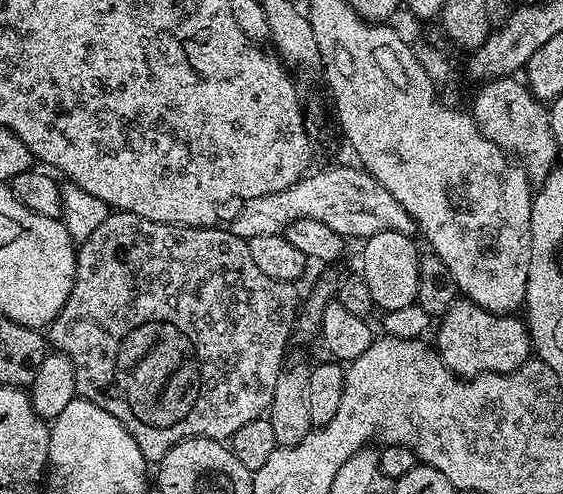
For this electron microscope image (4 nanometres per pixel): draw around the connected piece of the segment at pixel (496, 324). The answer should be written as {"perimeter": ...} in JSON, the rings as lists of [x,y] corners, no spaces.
{"perimeter":[[[457,300],[439,319],[435,349],[440,359],[457,376],[508,374],[517,370],[530,357],[528,327],[523,317],[496,313],[467,300]]]}

